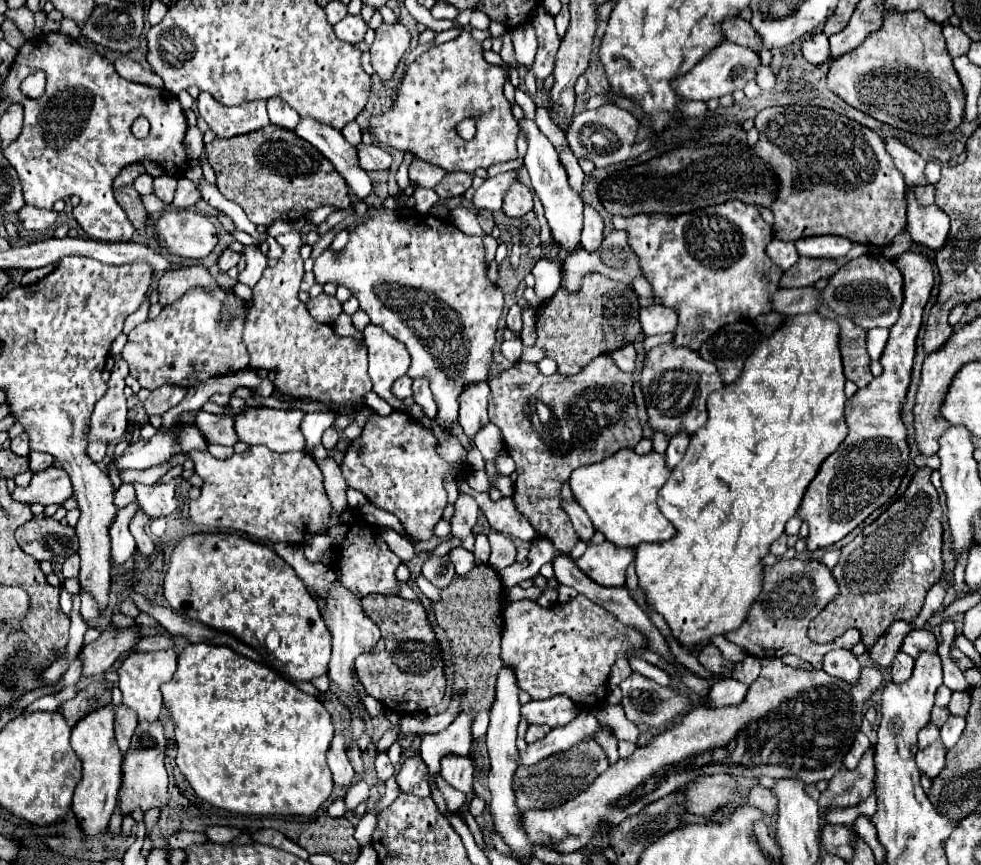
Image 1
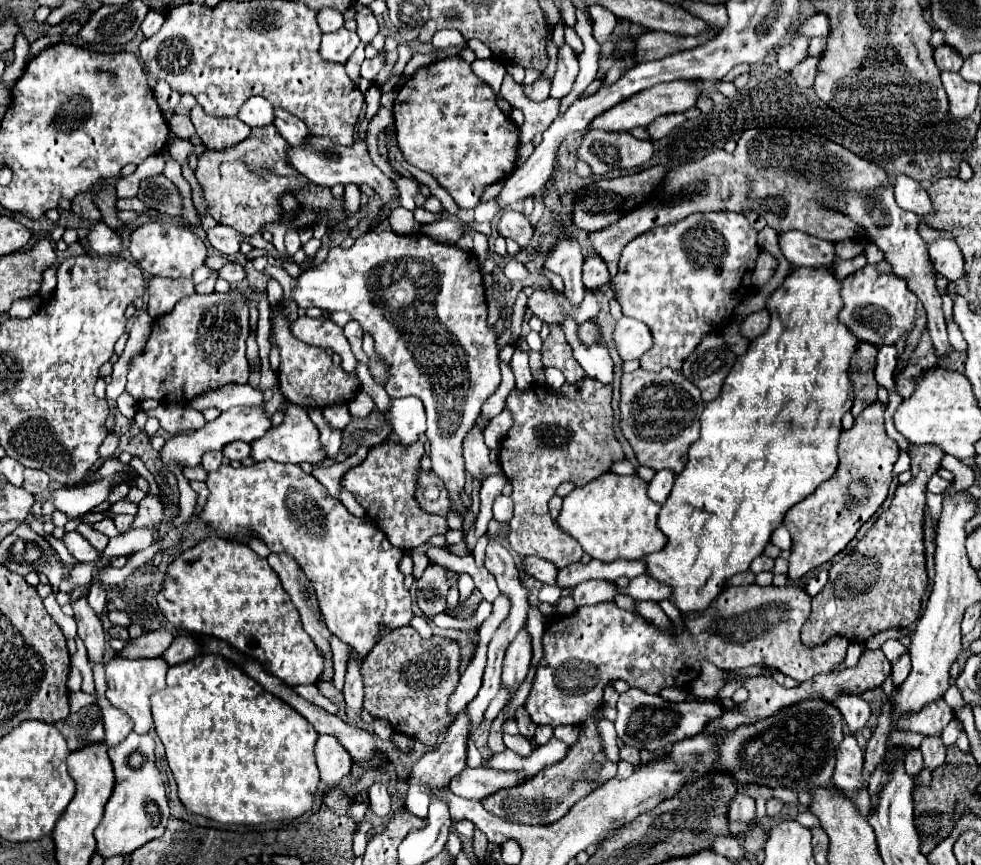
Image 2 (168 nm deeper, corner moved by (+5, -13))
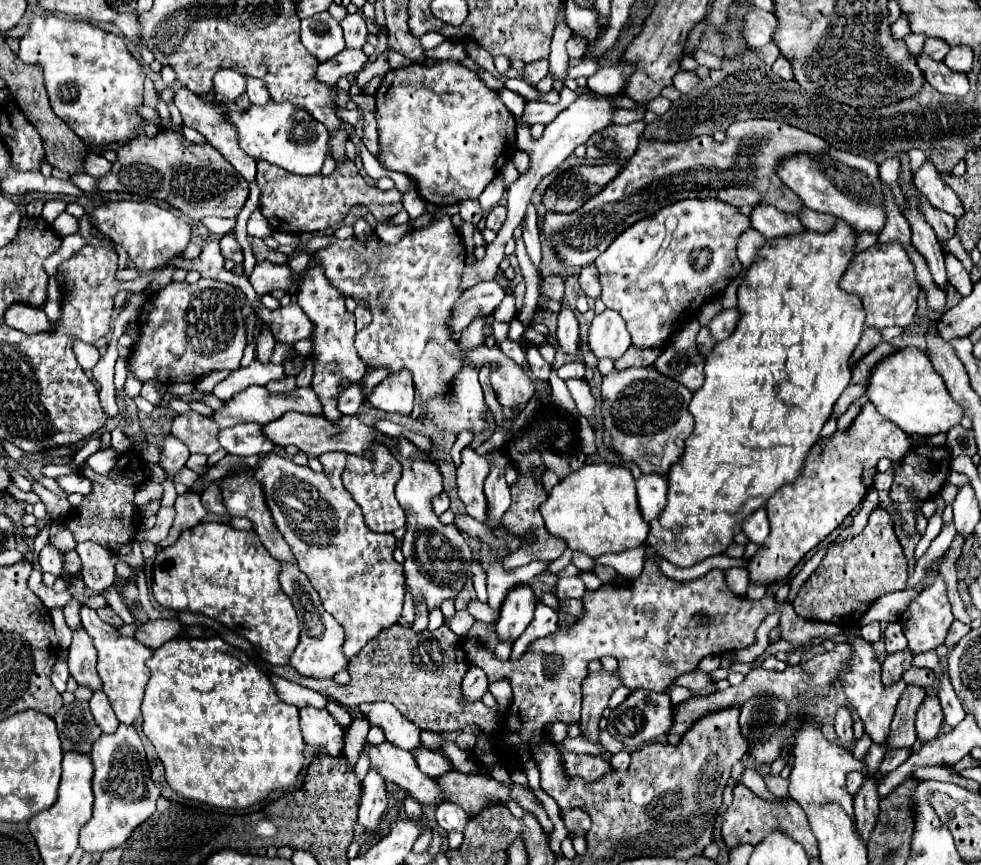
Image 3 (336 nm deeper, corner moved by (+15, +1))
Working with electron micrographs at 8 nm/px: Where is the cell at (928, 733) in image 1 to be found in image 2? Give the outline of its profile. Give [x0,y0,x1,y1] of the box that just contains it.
[904,748,924,776]

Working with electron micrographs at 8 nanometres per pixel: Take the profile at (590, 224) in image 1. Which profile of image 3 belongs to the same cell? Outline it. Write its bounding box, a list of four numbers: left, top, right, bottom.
[578,264,600,300]

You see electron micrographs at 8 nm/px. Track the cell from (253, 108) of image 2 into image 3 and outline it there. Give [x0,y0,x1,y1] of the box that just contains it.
[214,70,246,102]

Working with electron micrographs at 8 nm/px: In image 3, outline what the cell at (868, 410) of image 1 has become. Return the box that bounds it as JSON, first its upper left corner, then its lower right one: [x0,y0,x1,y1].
[748,402,908,584]

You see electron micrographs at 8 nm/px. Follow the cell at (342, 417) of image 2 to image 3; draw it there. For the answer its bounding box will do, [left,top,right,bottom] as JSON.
[338,384,364,414]

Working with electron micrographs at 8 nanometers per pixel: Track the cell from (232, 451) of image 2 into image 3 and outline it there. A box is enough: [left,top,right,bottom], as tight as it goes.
[218,424,272,456]

